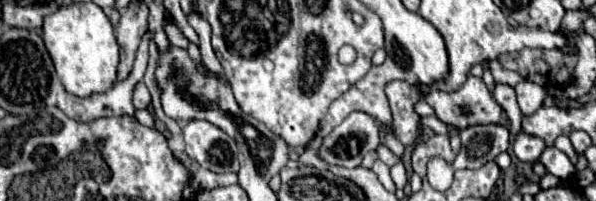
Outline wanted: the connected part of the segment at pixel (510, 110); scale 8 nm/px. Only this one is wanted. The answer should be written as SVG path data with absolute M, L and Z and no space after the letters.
M496 82L494 90L492 90L492 96L504 108L504 112L506 112L506 116L510 120L510 132L514 136L516 132L520 132L520 120L522 120L522 112L520 112L520 108L516 104L516 92L514 92L514 88L508 86L508 84Z

